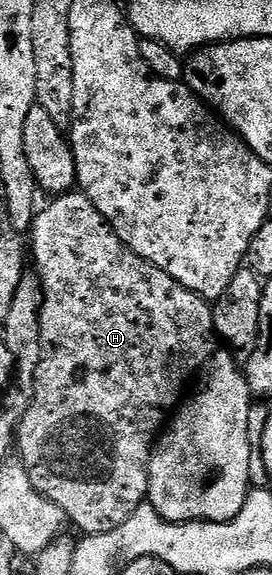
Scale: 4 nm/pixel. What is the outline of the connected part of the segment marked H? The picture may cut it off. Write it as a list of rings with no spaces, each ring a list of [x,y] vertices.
[[[71,191],[55,196],[50,206],[39,208],[34,225],[28,234],[28,245],[32,250],[32,261],[36,266],[38,277],[42,281],[42,361],[34,370],[34,393],[30,406],[21,414],[16,434],[16,453],[22,465],[28,471],[28,479],[36,491],[44,494],[49,501],[56,503],[64,511],[67,522],[79,529],[79,534],[103,533],[112,531],[124,523],[147,500],[150,477],[150,455],[167,424],[168,418],[179,408],[183,400],[182,392],[186,384],[197,378],[200,371],[216,352],[216,334],[214,331],[214,310],[206,298],[188,291],[172,275],[160,271],[152,263],[140,259],[116,235],[116,231],[106,222],[104,215],[81,191]]]

